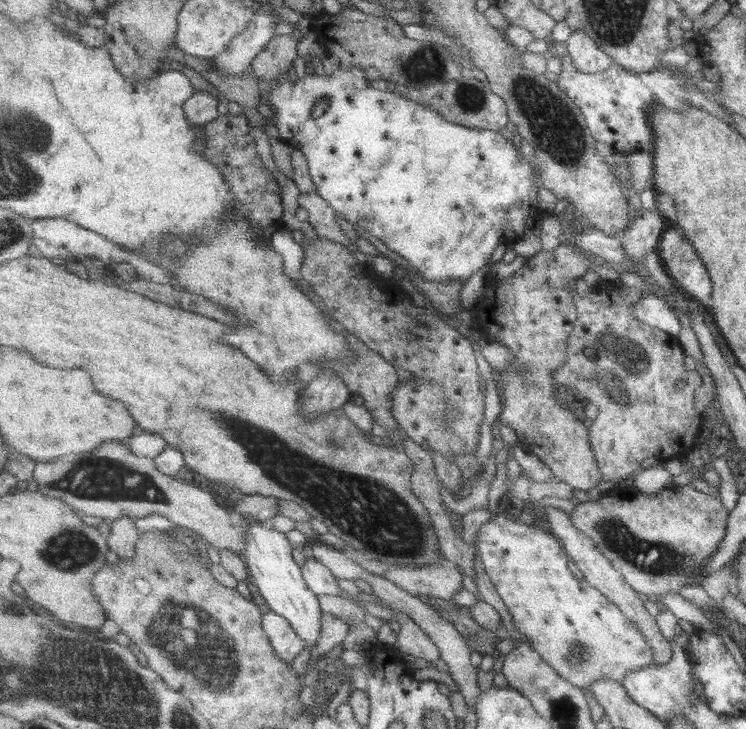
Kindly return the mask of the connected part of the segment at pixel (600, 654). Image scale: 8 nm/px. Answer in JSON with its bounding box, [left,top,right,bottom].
[478,509,654,689]

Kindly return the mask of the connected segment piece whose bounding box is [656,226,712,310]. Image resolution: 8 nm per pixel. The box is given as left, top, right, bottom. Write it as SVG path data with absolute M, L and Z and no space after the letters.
M673 226L663 232L656 253L668 276L674 278L677 284L708 310L711 307L712 292L710 275L704 261L678 228Z

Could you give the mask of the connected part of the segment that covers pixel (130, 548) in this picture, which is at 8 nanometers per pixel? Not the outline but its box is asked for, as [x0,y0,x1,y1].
[108,516,141,561]

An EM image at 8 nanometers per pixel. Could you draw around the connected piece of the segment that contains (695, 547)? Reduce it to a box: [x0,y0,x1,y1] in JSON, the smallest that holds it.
[571,482,729,599]

